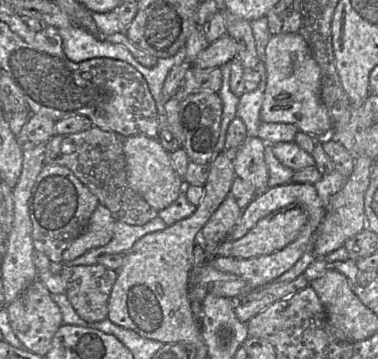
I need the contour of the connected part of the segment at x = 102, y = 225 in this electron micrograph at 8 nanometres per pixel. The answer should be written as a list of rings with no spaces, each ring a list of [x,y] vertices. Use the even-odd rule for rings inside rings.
[[[99,204],[84,232],[64,250],[63,262],[70,262],[91,249],[108,244],[114,235],[115,223],[110,211]]]

